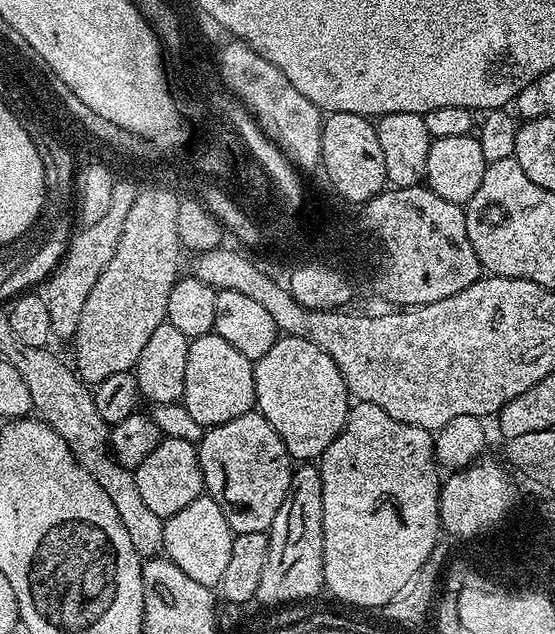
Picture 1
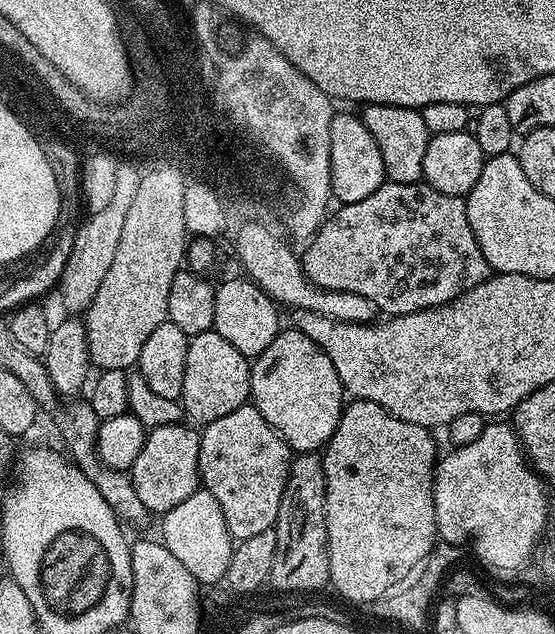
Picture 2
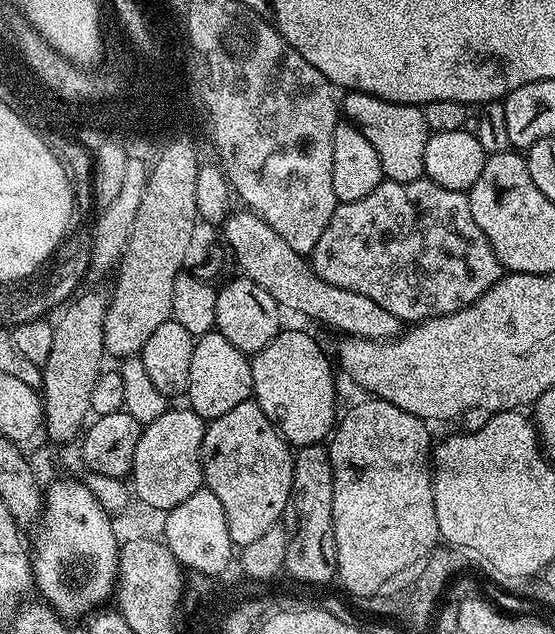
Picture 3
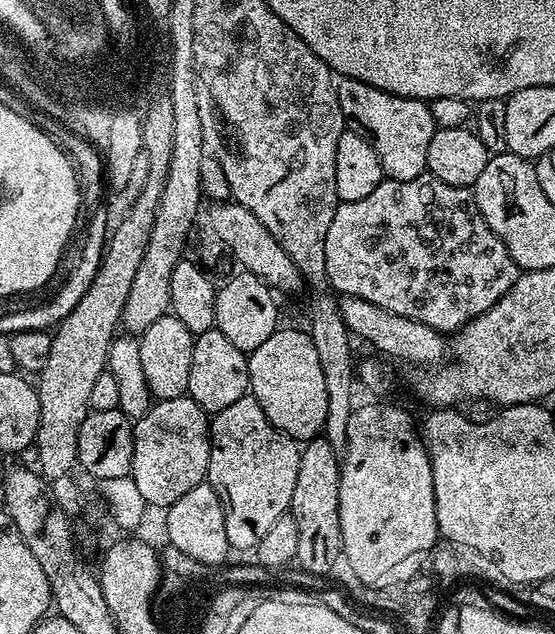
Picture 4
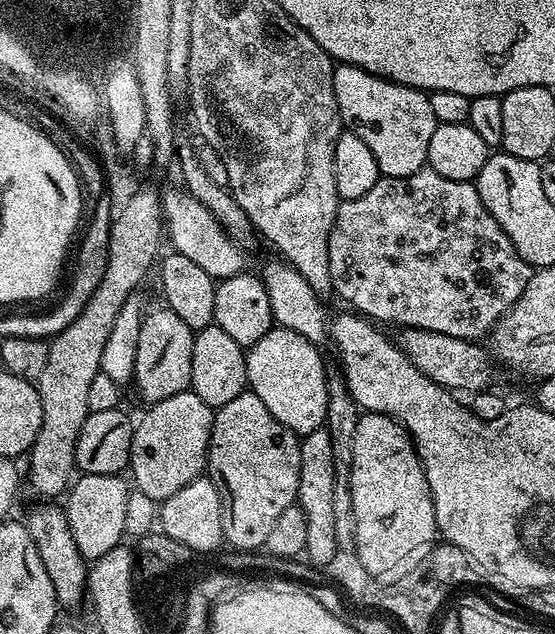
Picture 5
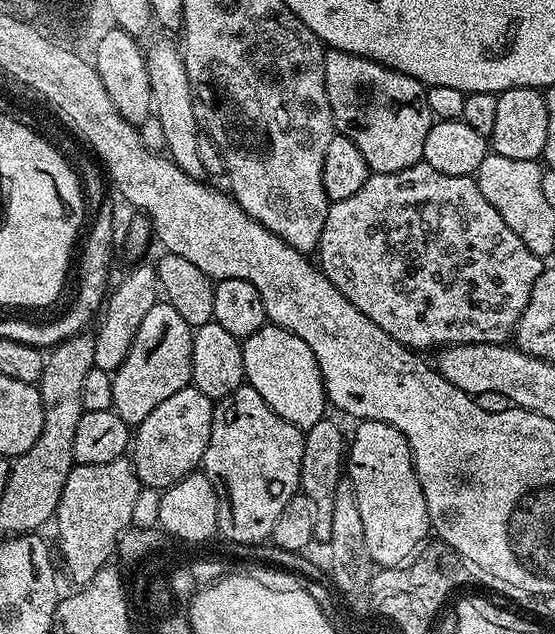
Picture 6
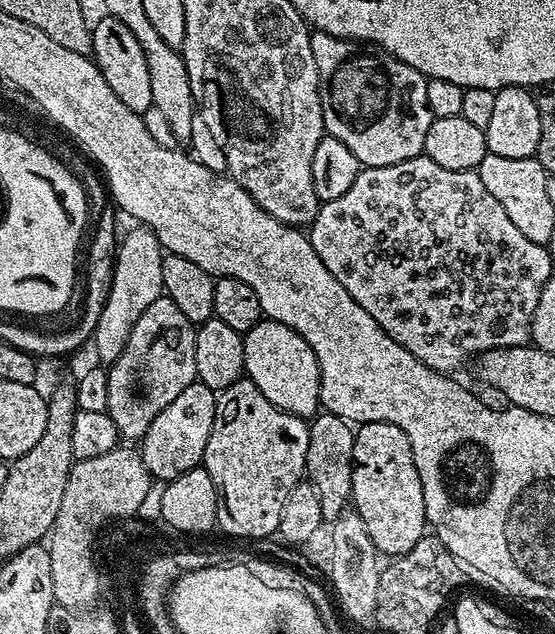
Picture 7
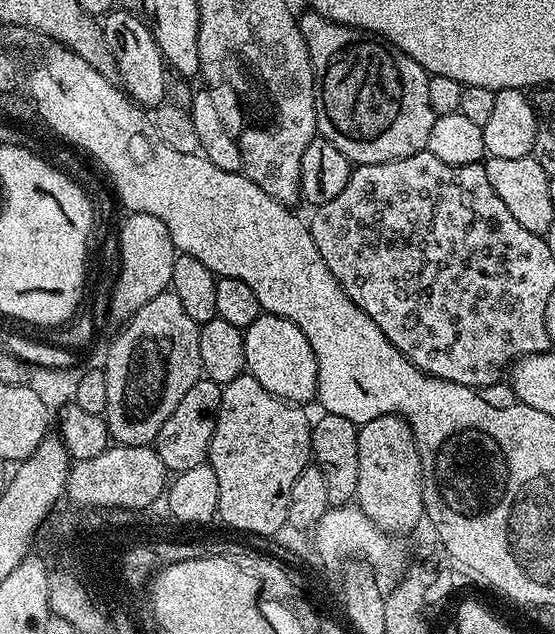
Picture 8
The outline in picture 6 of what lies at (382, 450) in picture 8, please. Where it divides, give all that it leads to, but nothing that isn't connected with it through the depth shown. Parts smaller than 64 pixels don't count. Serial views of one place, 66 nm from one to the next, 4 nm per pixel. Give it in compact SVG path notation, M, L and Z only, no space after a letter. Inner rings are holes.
M362 420L355 427L356 433L353 436L351 433L350 443L346 448L346 474L353 479L359 513L362 514L366 550L369 551L372 563L377 569L398 568L413 559L430 536L426 498L422 494L420 479L412 461L412 451L404 433L386 422Z

